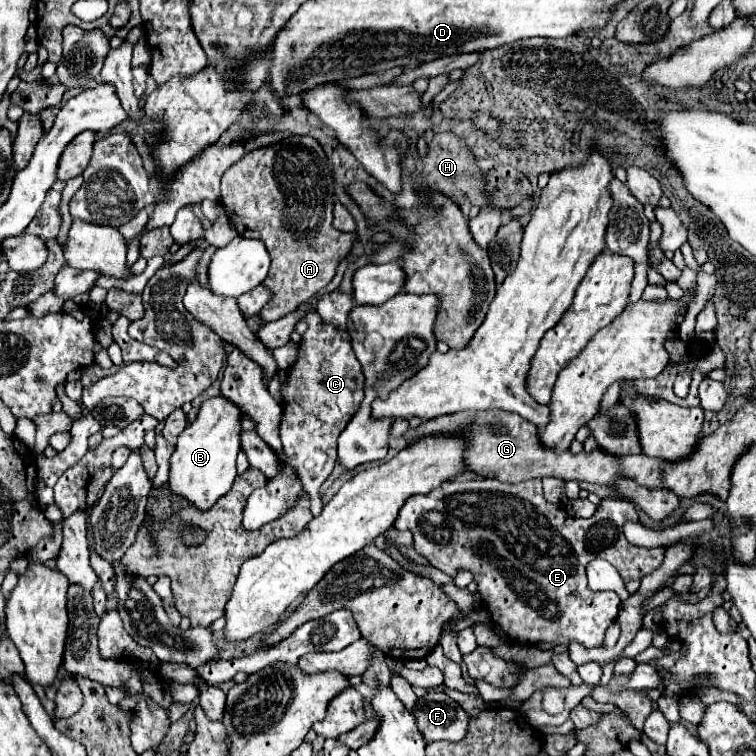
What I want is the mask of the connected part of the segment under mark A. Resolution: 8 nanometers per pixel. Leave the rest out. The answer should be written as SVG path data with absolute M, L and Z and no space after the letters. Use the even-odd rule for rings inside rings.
M293 136L251 150L223 174L221 202L227 208L227 216L235 224L239 236L263 240L271 256L271 270L263 284L271 288L273 298L261 310L261 318L265 322L281 318L283 314L295 310L301 302L309 300L313 294L323 290L333 280L339 262L345 256L349 256L357 232L339 232L333 228L331 224L331 210L335 202L333 196L335 196L335 176L331 162L323 146L311 136Z

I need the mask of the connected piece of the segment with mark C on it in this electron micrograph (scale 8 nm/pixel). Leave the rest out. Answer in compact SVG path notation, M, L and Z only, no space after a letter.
M317 312L307 314L305 320L309 330L303 334L297 362L289 368L289 380L281 390L281 444L285 462L299 474L305 492L311 494L311 512L317 514L323 508L319 488L337 462L337 438L365 398L365 376L347 332L325 324Z

